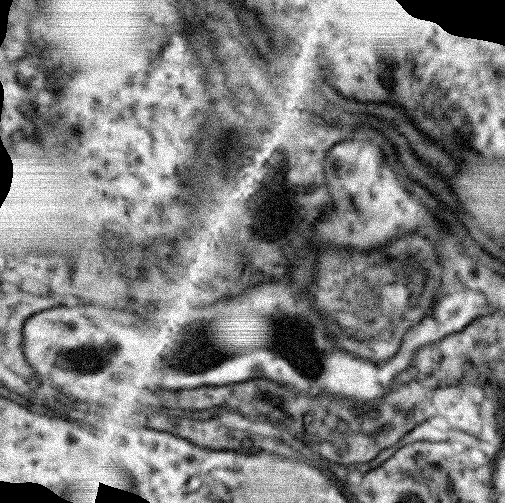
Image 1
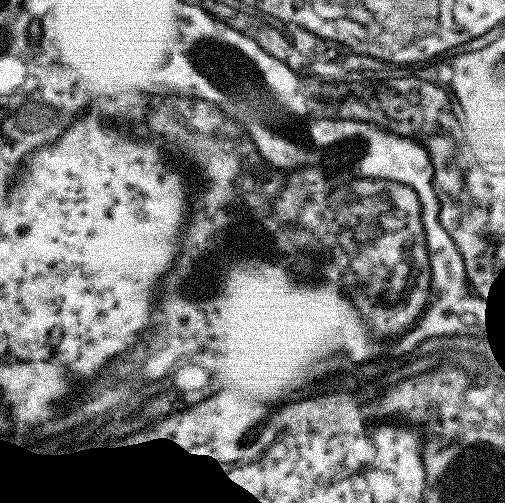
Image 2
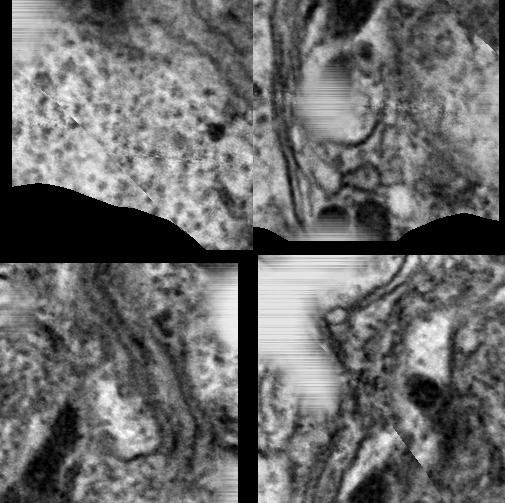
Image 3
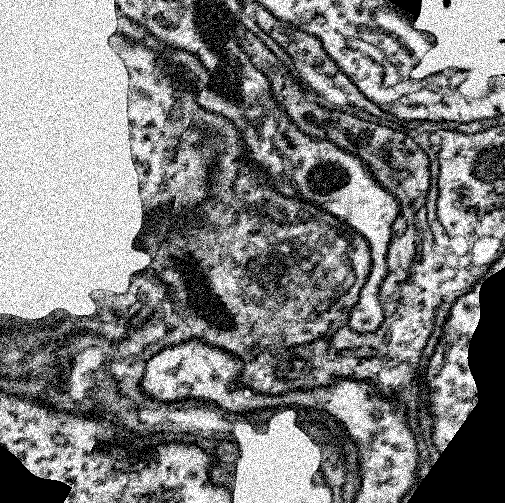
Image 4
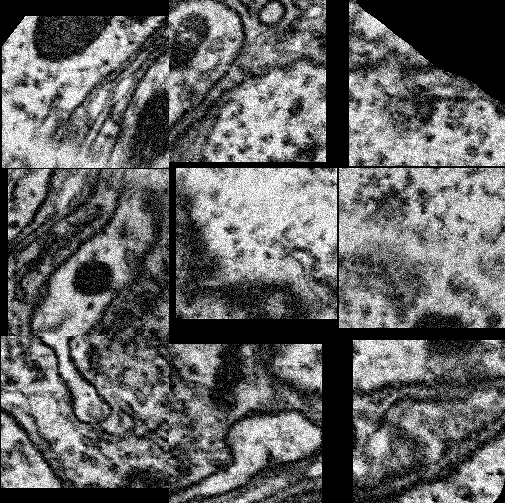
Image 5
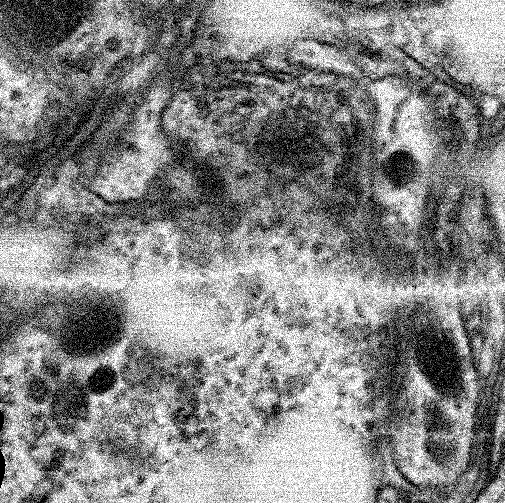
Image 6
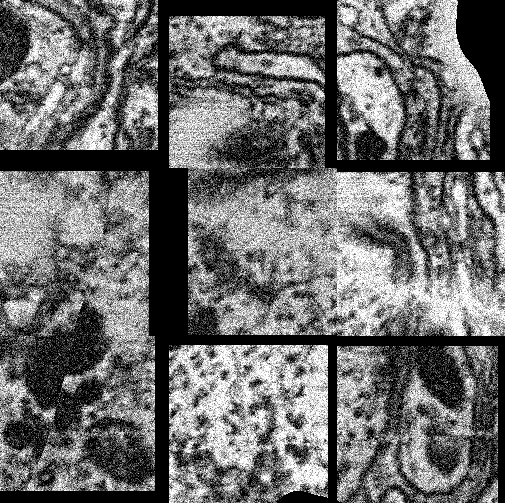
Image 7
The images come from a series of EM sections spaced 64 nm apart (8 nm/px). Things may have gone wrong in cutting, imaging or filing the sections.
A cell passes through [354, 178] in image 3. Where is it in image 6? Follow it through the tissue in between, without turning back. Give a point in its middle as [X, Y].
[387, 502]

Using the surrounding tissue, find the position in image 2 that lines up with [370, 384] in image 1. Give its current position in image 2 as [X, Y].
[410, 166]

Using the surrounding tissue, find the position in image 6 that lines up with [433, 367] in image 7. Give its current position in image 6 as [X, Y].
[441, 366]

